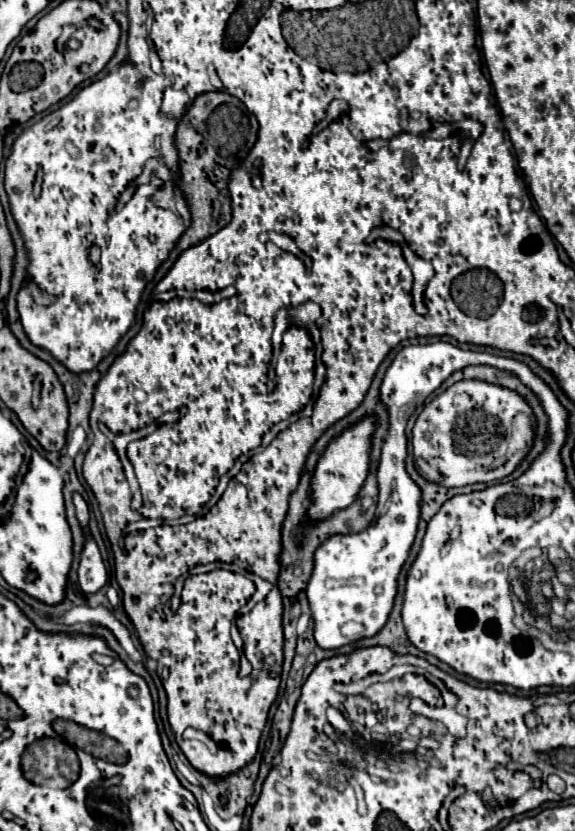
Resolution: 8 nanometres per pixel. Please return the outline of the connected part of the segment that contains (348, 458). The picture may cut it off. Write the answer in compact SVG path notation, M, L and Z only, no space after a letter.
M368 416L360 420L356 426L344 430L338 438L334 438L318 460L316 474L312 478L312 504L310 504L310 520L324 520L332 516L336 510L350 506L362 488L368 476L370 462L370 436L374 434L374 418Z

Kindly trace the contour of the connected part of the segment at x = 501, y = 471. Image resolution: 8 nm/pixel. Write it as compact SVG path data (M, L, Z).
M480 380L456 382L426 404L418 416L412 428L412 454L436 468L444 476L442 486L446 488L494 482L512 474L528 454L526 446L518 450L510 446L512 422L518 414L530 414L530 408L516 392Z

